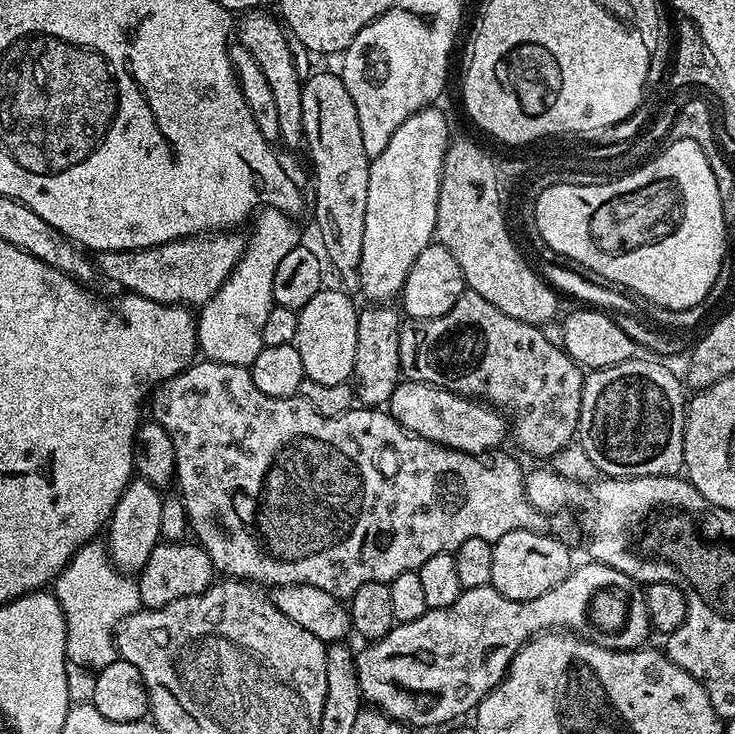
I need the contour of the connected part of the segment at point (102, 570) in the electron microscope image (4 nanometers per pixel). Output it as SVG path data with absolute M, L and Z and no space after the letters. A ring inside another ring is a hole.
M89 542L78 549L71 562L56 577L54 595L62 606L62 614L66 618L66 659L69 665L73 669L85 668L89 674L95 674L118 659L114 633L125 618L141 611L142 605L136 580L131 575L121 572L112 563L112 558L103 543Z

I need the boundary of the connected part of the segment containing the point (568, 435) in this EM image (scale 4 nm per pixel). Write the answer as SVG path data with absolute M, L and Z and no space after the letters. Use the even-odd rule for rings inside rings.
M466 290L452 309L438 318L405 319L400 325L398 354L400 371L407 379L433 384L499 408L508 417L511 439L516 439L517 446L532 456L556 456L577 435L585 378L580 365L572 361L563 347L546 338L543 327L502 314L482 294Z

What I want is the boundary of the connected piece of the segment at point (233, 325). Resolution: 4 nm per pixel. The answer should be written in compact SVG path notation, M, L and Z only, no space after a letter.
M261 207L255 213L256 226L246 240L240 261L222 282L220 289L202 305L196 321L196 343L203 359L250 366L264 349L262 325L274 307L274 273L278 262L301 243L297 221L277 208Z

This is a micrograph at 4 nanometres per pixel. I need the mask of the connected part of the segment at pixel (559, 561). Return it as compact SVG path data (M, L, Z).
M525 528L502 534L502 538L498 538L492 546L492 587L498 589L506 598L529 600L538 598L538 594L546 594L546 590L554 590L558 582L565 580L572 573L574 561L567 546L548 535L544 532L531 532Z

